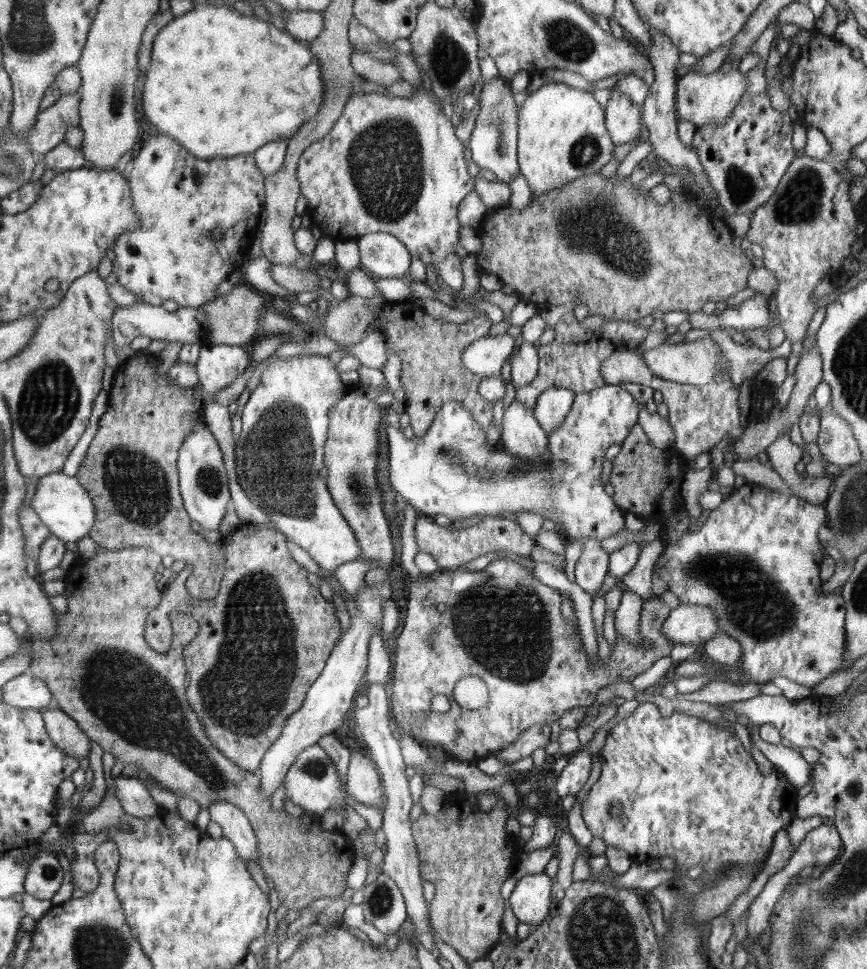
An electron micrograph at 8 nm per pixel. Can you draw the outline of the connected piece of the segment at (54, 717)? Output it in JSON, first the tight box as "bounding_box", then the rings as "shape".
{"bounding_box":[41,706,89,760],"shape":[[[55,706],[41,710],[41,714],[51,740],[69,756],[83,760],[89,750],[89,740],[87,734],[79,728],[79,724],[75,724],[71,716],[63,714],[63,710],[57,710]]]}

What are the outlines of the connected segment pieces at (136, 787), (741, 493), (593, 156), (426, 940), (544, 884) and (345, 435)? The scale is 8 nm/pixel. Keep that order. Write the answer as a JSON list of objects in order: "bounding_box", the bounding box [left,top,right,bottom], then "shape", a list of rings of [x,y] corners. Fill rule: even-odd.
[{"bounding_box":[111,776,159,818],"shape":[[[111,776],[113,780],[113,794],[117,798],[117,802],[121,804],[121,808],[125,810],[125,814],[129,816],[137,816],[137,818],[151,818],[155,814],[159,814],[159,806],[153,802],[153,798],[149,796],[145,784],[137,778],[127,780],[123,776]]]},{"bounding_box":[657,482,847,690],"shape":[[[745,482],[709,512],[707,522],[699,530],[685,532],[661,554],[657,564],[659,578],[667,582],[669,592],[673,592],[681,604],[709,606],[715,610],[719,632],[735,638],[741,646],[741,668],[749,674],[749,682],[761,686],[779,676],[813,690],[831,674],[847,670],[845,600],[833,592],[823,594],[823,580],[819,580],[819,568],[831,552],[817,538],[817,530],[825,524],[825,508],[793,494],[779,494],[777,490]]]},{"bounding_box":[517,84,615,194],"shape":[[[545,84],[527,96],[517,118],[519,172],[533,194],[561,188],[575,178],[595,176],[613,160],[615,144],[605,126],[605,110],[589,92],[565,84]]]},{"bounding_box":[353,684,437,952],"shape":[[[369,684],[363,686],[363,692],[367,694],[369,706],[355,710],[353,718],[355,718],[355,732],[359,736],[359,740],[365,744],[365,748],[369,750],[369,756],[373,758],[373,762],[377,764],[377,772],[379,772],[379,780],[385,792],[385,806],[383,806],[383,824],[381,830],[385,832],[387,838],[387,852],[383,858],[383,866],[381,872],[387,874],[391,880],[395,880],[397,888],[403,894],[405,900],[405,908],[407,908],[407,916],[409,920],[415,924],[415,936],[417,942],[427,948],[427,952],[437,952],[435,950],[435,938],[433,938],[433,930],[431,920],[429,920],[429,906],[425,904],[423,896],[421,896],[421,872],[419,872],[419,858],[417,858],[417,844],[413,838],[413,830],[411,830],[411,822],[409,822],[409,810],[413,806],[411,794],[409,794],[409,784],[407,784],[407,776],[405,776],[405,764],[401,758],[401,750],[399,750],[399,740],[393,738],[389,724],[387,724],[387,694],[385,688],[381,684]],[[379,720],[379,724],[375,724]]]},{"bounding_box":[509,874,553,926],"shape":[[[545,874],[523,876],[521,880],[517,880],[509,896],[513,916],[527,926],[539,926],[541,922],[545,922],[545,918],[549,916],[551,886],[553,878]]]},{"bounding_box":[323,384,393,570],"shape":[[[357,384],[345,386],[343,398],[337,400],[333,408],[329,408],[331,430],[323,444],[323,464],[327,468],[327,488],[331,490],[331,498],[343,518],[347,518],[349,526],[355,532],[355,538],[361,546],[361,560],[379,562],[381,570],[389,570],[393,560],[393,544],[391,530],[381,512],[381,500],[375,482],[375,458],[377,458],[377,428],[383,416],[383,406],[373,404],[365,396],[355,394]]]}]

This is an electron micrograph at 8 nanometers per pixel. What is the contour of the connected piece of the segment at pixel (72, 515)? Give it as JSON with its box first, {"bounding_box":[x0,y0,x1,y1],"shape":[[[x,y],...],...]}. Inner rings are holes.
{"bounding_box":[31,472,97,544],"shape":[[[63,472],[47,474],[35,480],[35,494],[31,498],[31,508],[41,518],[41,522],[47,526],[47,530],[51,530],[51,536],[63,542],[75,542],[75,544],[79,538],[91,532],[95,524],[95,516],[97,516],[91,494],[81,486],[77,478],[65,476]]]}

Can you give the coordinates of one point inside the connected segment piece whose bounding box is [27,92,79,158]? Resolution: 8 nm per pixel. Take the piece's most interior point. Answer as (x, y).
(49, 131)

